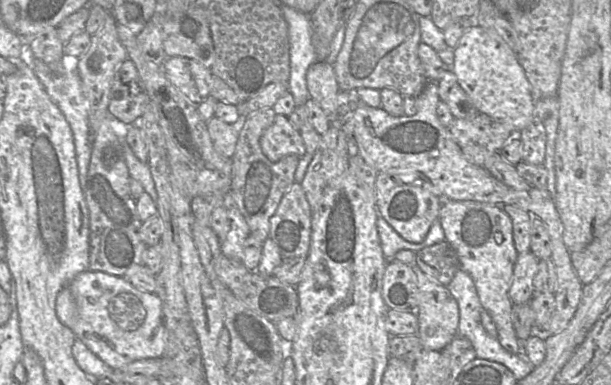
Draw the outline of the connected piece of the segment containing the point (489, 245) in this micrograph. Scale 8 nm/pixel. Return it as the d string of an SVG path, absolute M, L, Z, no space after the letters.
M449 200L446 203L444 203L442 205L442 207L440 208L438 221L444 230L445 241L448 242L453 247L453 249L456 251L456 253L459 257L461 270L467 272L472 277L482 308L491 316L493 322L495 323L496 330L497 330L497 337L496 338L498 339L498 341L500 342L500 344L502 345L502 347L506 351L508 351L511 354L519 355L523 359L523 357L525 357L525 356L521 355L522 343L517 338L512 321L511 321L512 308L514 305L513 305L513 303L509 297L509 294L508 294L511 280L513 277L514 264L518 258L518 252L517 252L515 245L514 245L514 242L513 242L513 226L512 226L511 218L504 212L504 210L502 209L502 206L495 206L495 205L476 202L476 201Z

